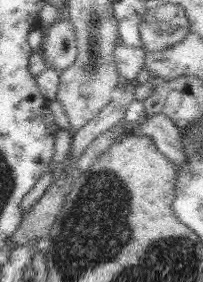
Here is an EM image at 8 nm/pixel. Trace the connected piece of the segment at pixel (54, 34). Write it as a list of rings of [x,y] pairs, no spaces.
[[[68,19],[51,22],[50,28],[47,29],[48,32],[39,50],[47,67],[61,71],[72,66],[77,57],[75,30],[72,23]]]

